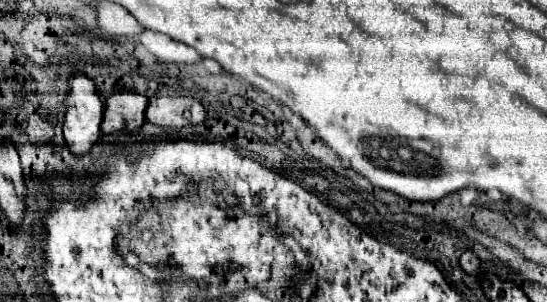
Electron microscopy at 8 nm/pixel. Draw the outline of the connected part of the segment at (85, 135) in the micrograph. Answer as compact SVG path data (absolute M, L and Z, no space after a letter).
M84 73L74 75L70 79L70 91L64 103L66 145L74 157L84 157L100 139L100 125L104 117L104 107L96 95L92 79L88 79Z

